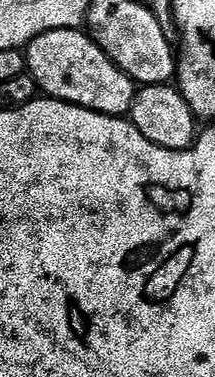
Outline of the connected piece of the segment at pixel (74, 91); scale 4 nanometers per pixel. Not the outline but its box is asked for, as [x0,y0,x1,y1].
[25,29,134,118]

